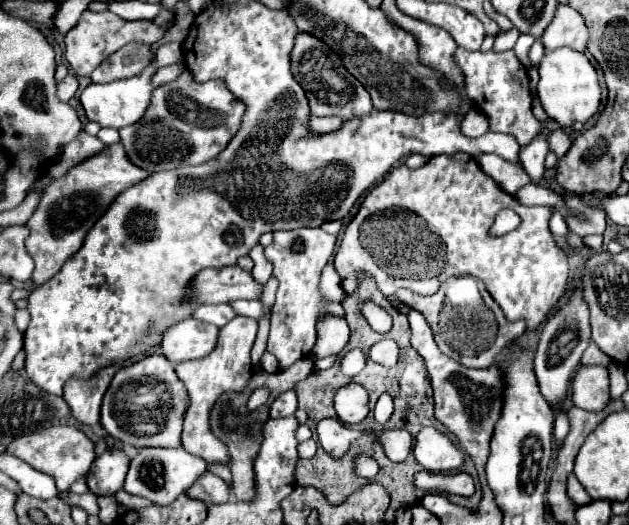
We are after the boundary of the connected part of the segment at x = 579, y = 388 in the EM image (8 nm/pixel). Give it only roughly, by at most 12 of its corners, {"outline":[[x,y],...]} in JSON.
{"outline":[[581,365],[571,379],[573,405],[601,411],[609,377],[601,365]]}

